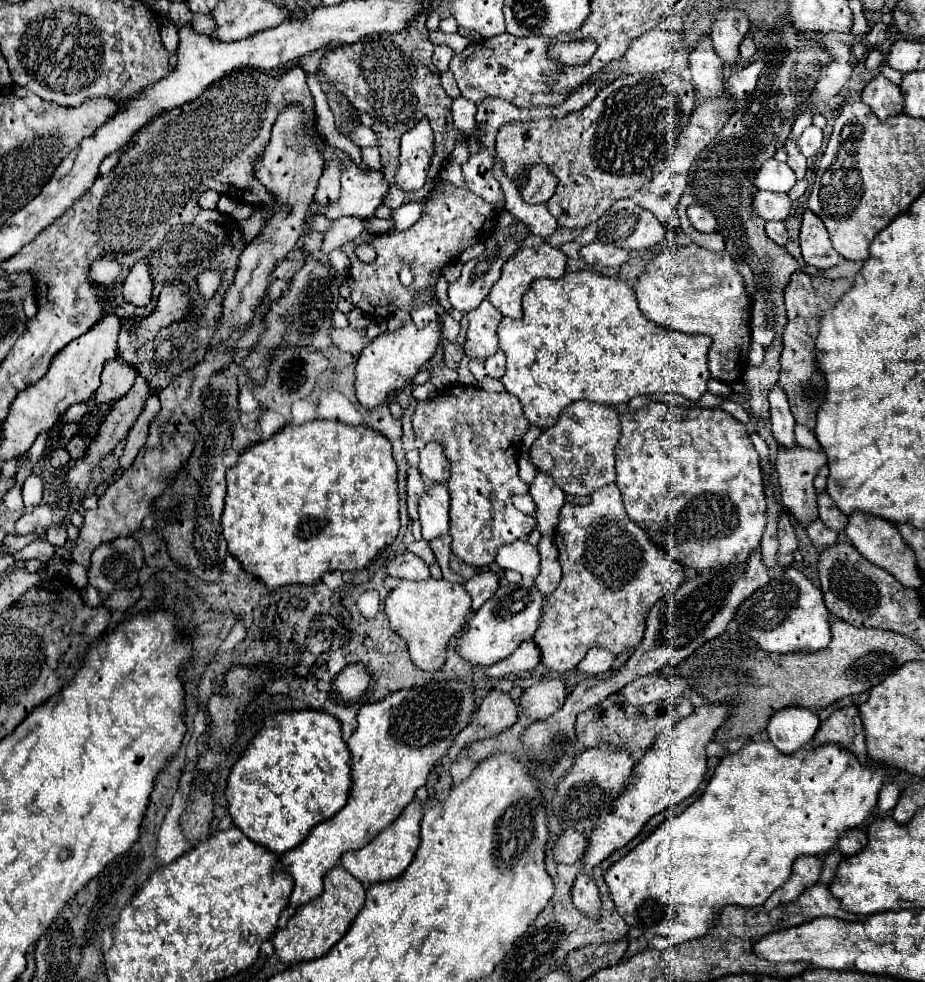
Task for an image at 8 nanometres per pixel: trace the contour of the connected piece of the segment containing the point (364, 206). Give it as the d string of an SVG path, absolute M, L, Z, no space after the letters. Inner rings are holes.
M346 159L346 169L342 171L342 193L336 205L320 209L328 219L340 219L346 215L356 215L370 219L378 205L382 205L388 191L386 179L382 173L370 169L360 171L350 159Z

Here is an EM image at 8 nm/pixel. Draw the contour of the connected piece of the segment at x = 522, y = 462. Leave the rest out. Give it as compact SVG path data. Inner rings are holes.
M522 453L520 455L520 457L518 458L518 467L519 467L518 475L522 477L522 481L531 484L537 471L533 464L531 463L528 453Z

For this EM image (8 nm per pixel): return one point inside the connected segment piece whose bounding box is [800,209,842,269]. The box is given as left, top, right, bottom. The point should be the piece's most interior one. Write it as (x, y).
(816, 249)

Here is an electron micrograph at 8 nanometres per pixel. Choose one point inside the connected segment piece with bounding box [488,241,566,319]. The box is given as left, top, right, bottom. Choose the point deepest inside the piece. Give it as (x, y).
(529, 264)

